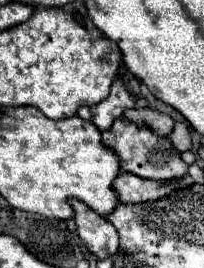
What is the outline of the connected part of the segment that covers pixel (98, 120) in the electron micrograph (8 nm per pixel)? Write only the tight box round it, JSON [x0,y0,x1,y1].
[92,77,134,131]

